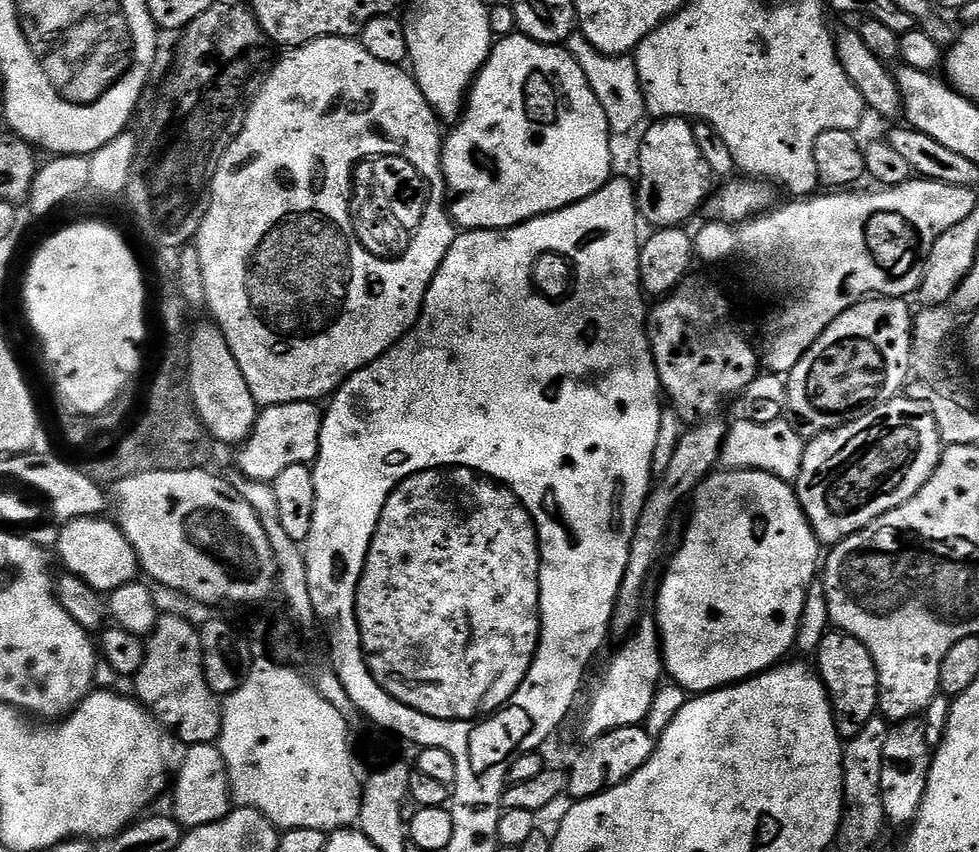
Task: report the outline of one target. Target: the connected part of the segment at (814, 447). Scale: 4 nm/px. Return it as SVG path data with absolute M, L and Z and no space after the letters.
M906 394L895 396L890 402L869 412L863 412L848 424L829 432L820 432L805 443L801 472L796 476L796 497L824 546L835 546L850 534L862 530L882 514L910 502L934 474L940 461L942 445L938 422L926 402L912 400Z

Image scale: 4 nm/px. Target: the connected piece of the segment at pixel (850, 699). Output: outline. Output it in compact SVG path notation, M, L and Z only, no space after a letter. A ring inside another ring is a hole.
M830 630L822 638L814 659L820 680L832 703L832 712L836 715L836 728L841 737L856 736L877 715L880 706L878 670L874 666L874 658L870 658L870 650L866 650L866 646L862 646L862 642L850 634Z

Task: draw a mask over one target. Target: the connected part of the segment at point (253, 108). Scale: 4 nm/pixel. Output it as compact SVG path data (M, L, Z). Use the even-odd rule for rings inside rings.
M327 36L326 38L318 38L311 40L309 44L304 44L300 48L293 48L283 53L284 57L277 59L272 66L272 73L266 78L266 82L262 86L262 90L252 99L248 106L248 113L244 119L242 130L233 138L231 146L224 152L224 157L220 160L218 170L212 179L212 190L208 198L208 209L204 211L204 220L200 224L200 231L196 233L194 246L198 250L198 254L202 258L202 278L206 278L206 298L208 303L206 305L207 311L212 311L211 319L214 321L220 333L226 338L226 342L230 346L230 354L234 354L234 362L238 362L238 370L242 370L242 378L246 378L246 386L250 386L250 394L256 400L257 405L267 406L270 404L289 404L290 402L302 402L303 400L310 400L313 402L323 401L325 398L331 397L332 393L344 383L347 377L353 376L358 370L362 370L367 364L372 364L382 354L386 354L404 337L404 335L412 329L416 320L420 316L420 311L424 305L424 295L430 286L430 282L434 278L434 274L438 270L438 266L442 266L442 258L446 258L446 254L450 250L450 246L456 241L458 229L452 222L452 217L448 215L447 207L438 212L438 216L432 218L432 222L424 224L420 228L419 235L416 240L411 243L411 251L407 254L402 254L394 260L382 261L381 259L373 259L370 254L365 254L361 249L361 245L353 237L353 227L350 224L348 199L350 195L347 191L349 177L353 169L352 159L356 156L364 155L368 151L393 151L396 148L402 148L407 153L411 154L414 162L422 166L422 170L427 172L432 170L432 176L438 178L436 188L438 190L446 190L444 187L444 171L442 170L442 162L440 161L440 154L442 151L442 121L437 116L435 110L430 106L430 102L426 102L426 98L422 94L422 90L416 85L416 77L412 75L411 71L405 70L401 65L391 64L390 62L378 62L378 58L374 58L374 54L370 54L370 50L363 48L359 39L349 38L347 36Z

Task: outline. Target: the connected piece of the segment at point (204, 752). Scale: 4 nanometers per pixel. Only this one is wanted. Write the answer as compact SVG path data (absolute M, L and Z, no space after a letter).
M190 744L183 749L176 785L172 788L170 815L185 829L201 828L226 818L234 807L226 762L216 744Z

